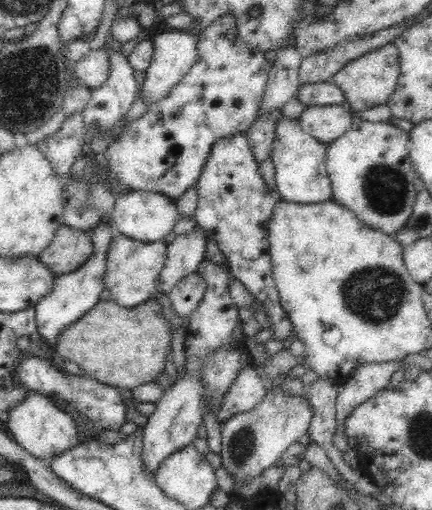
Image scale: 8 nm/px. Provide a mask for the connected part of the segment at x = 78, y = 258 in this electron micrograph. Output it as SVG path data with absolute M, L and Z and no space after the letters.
M62 225L38 258L54 275L58 275L78 269L90 253L92 240L87 232Z

